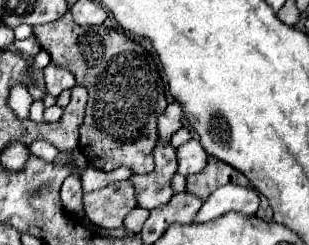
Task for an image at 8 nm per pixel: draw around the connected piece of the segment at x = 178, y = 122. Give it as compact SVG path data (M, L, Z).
M172 102L158 118L158 138L162 142L170 142L172 134L180 128L182 128L182 108L178 102Z

